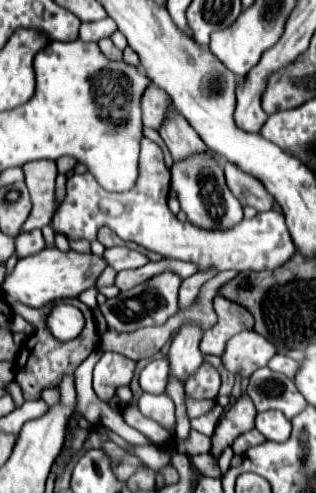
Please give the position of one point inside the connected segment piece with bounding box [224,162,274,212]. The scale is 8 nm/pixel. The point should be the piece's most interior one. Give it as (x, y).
(247, 189)

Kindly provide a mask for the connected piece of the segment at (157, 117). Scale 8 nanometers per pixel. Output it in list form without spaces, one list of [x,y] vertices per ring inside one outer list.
[[[150,84],[148,90],[144,92],[144,98],[142,98],[142,120],[144,120],[144,126],[160,130],[162,122],[168,118],[170,104],[172,104],[170,96],[164,90],[160,90],[156,84]]]

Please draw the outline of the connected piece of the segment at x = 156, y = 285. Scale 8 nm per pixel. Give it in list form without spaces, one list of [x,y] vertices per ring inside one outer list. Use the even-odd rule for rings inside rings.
[[[172,272],[160,274],[132,290],[122,292],[120,296],[116,296],[114,300],[106,300],[100,310],[108,322],[108,326],[116,332],[134,332],[140,330],[144,326],[160,326],[164,324],[172,314],[178,312],[178,288],[180,288],[182,280],[178,276],[174,276]]]

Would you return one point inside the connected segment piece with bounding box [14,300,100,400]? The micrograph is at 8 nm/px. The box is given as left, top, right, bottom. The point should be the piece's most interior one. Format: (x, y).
(42, 362)

